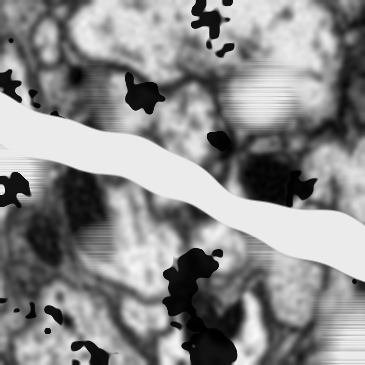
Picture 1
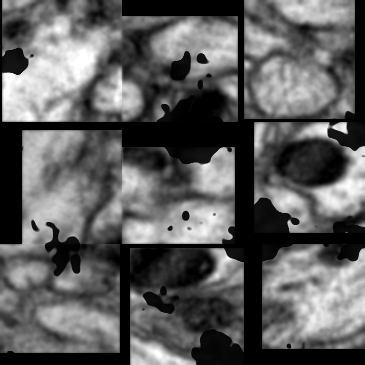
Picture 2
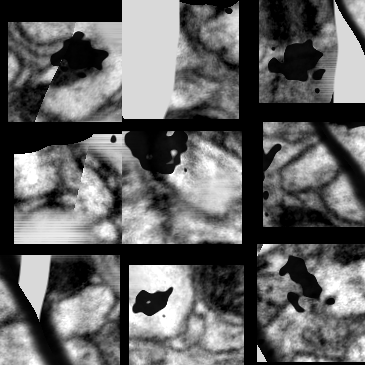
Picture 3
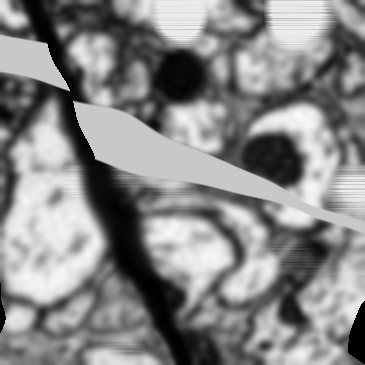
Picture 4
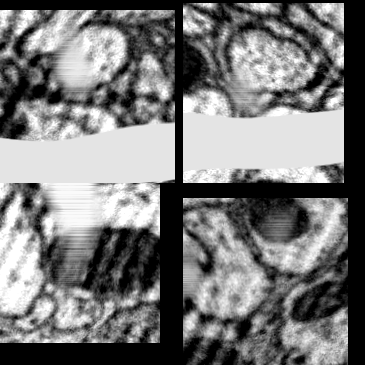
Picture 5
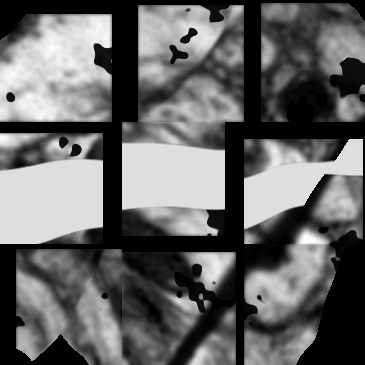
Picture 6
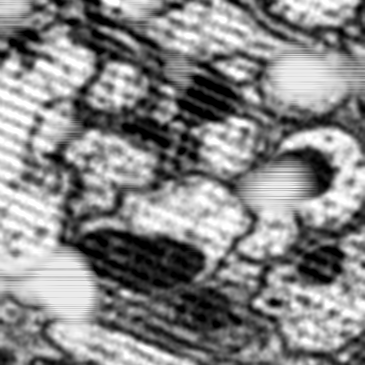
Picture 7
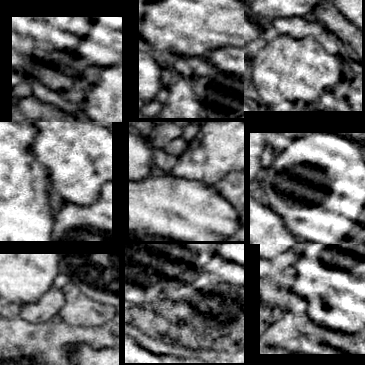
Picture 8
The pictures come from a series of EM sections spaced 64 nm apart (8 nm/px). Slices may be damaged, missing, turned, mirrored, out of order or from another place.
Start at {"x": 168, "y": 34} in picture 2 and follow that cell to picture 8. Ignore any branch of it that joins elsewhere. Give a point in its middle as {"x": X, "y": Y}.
{"x": 197, "y": 20}

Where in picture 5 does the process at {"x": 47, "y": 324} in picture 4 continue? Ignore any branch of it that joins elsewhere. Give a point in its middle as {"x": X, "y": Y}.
{"x": 43, "y": 309}

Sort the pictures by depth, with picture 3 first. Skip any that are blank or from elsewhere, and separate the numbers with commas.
3, 5, 8, 4, 7, 2, 6, 1

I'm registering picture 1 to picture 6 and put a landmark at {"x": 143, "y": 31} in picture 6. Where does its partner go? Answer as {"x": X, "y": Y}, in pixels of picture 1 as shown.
{"x": 249, "y": 8}

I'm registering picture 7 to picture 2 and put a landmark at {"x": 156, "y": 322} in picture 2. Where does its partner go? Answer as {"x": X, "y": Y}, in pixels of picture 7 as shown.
{"x": 148, "y": 318}

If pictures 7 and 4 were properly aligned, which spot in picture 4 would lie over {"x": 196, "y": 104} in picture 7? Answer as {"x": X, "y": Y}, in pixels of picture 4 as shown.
{"x": 168, "y": 80}

